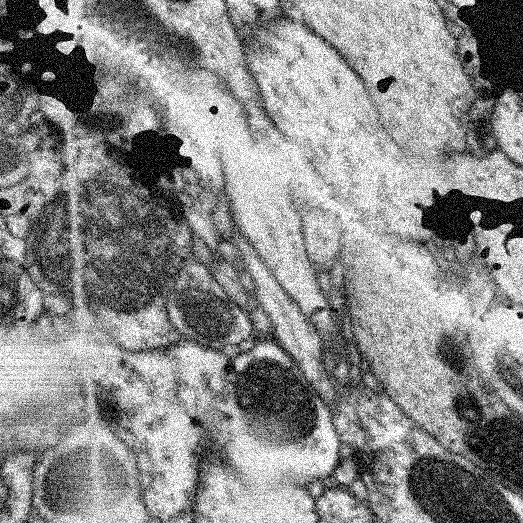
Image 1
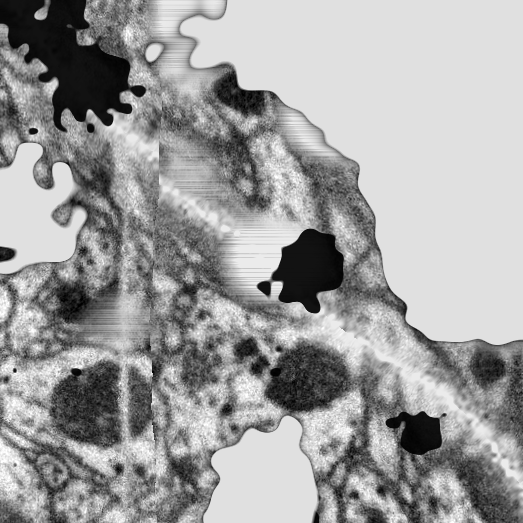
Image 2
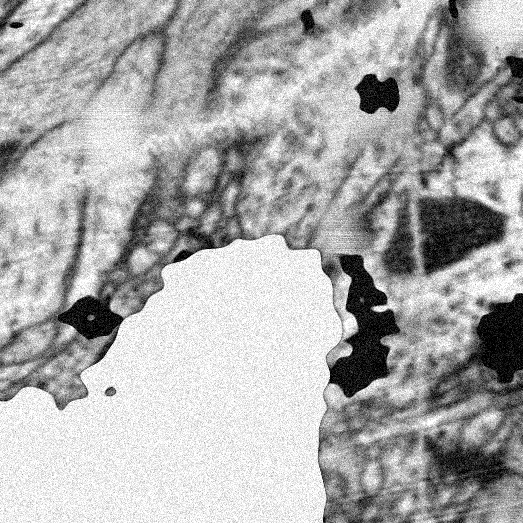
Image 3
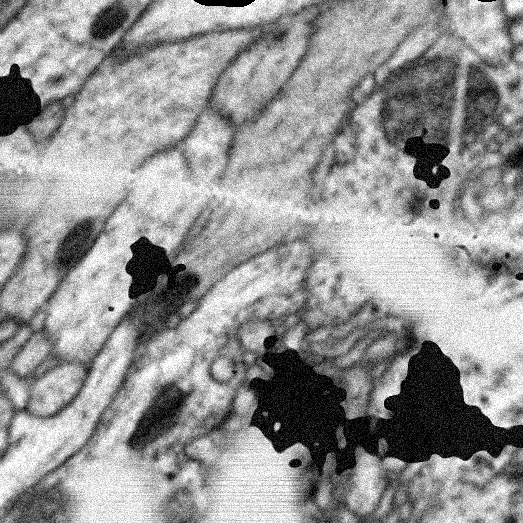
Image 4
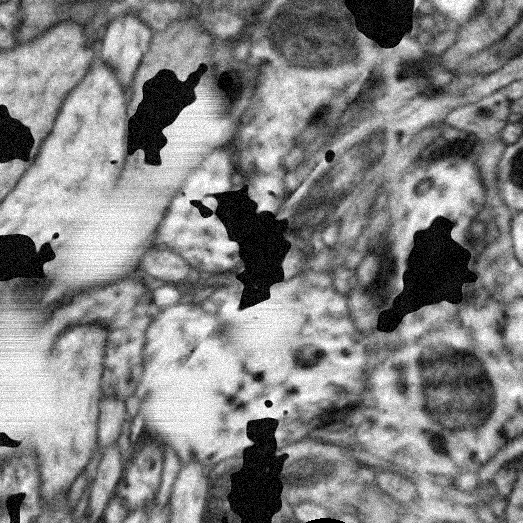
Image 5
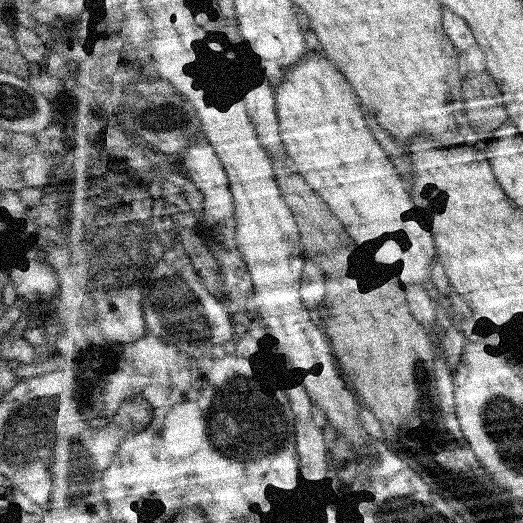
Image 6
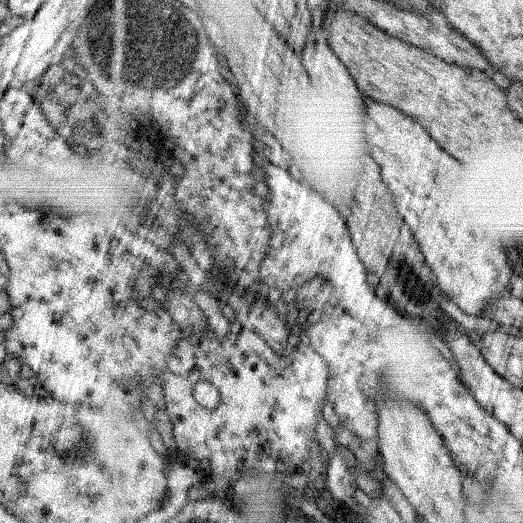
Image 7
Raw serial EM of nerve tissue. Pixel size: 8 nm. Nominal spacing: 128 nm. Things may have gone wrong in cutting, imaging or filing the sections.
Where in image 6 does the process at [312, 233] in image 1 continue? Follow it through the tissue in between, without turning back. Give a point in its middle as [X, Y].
[311, 289]

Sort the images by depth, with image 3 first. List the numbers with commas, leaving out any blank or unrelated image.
3, 4, 7, 5, 2, 6, 1

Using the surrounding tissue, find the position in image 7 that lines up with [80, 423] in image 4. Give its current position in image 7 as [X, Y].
[478, 384]

